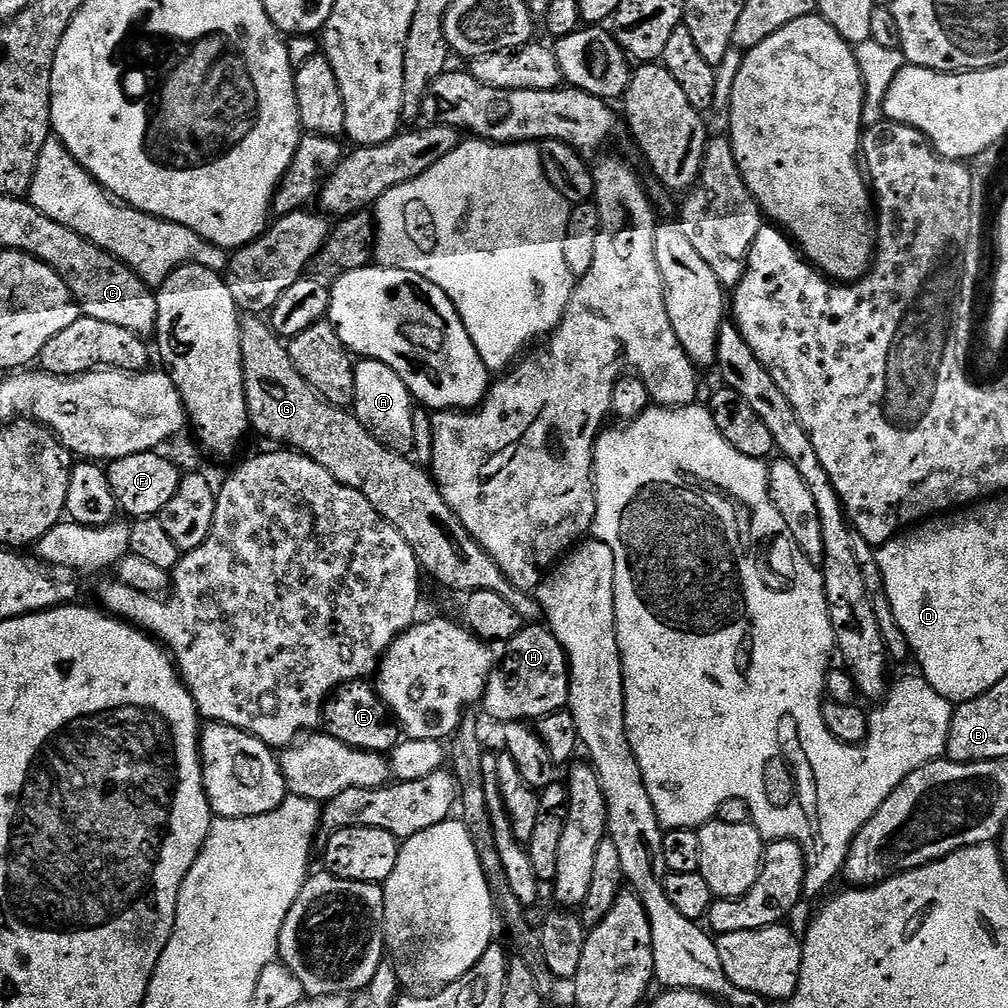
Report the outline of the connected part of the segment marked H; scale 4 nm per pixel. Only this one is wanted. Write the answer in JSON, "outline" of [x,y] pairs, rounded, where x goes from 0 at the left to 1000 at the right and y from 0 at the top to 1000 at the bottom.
{"outline":[[[521,621],[510,634],[503,636],[502,643],[504,648],[500,656],[497,659],[495,656],[494,662],[484,673],[478,702],[495,716],[531,716],[539,710],[557,705],[563,696],[563,651],[554,633],[550,633],[542,621]]]}

